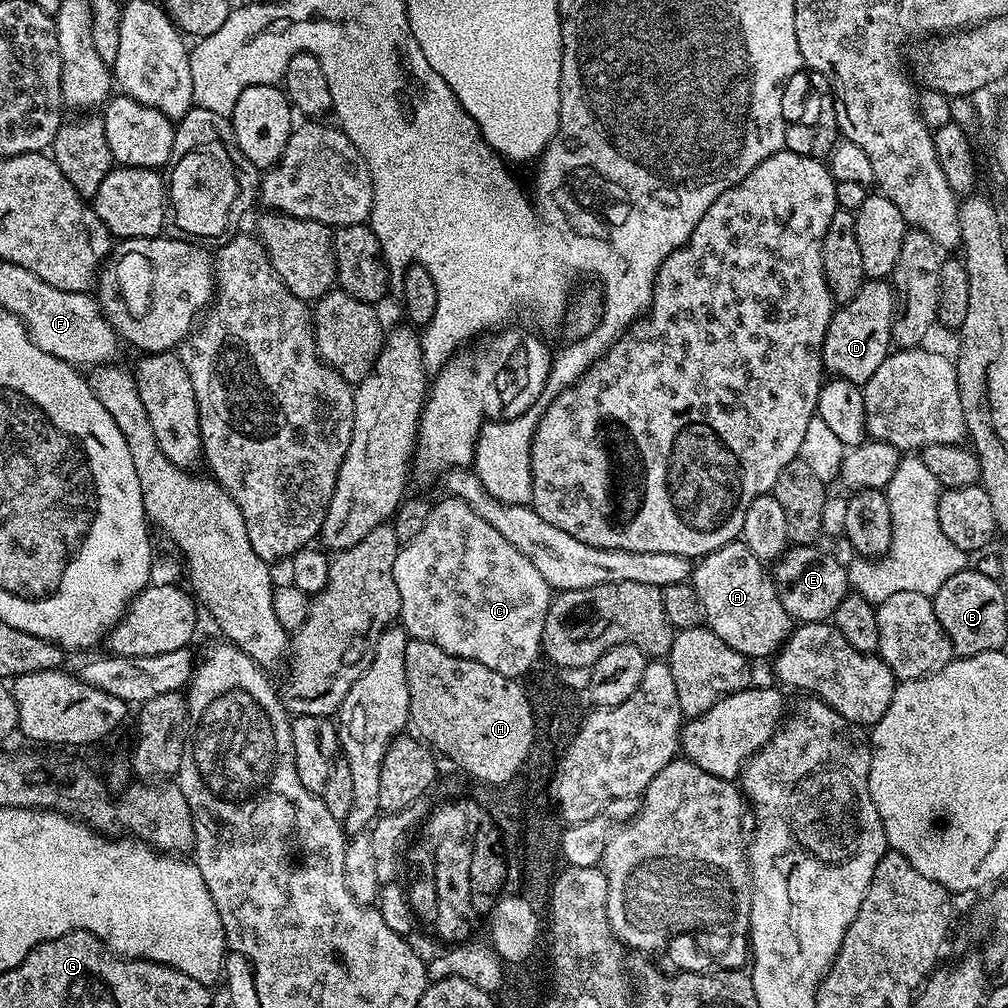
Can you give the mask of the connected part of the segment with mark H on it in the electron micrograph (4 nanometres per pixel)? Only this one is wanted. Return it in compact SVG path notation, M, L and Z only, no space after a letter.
M409 639L406 646L406 682L410 686L411 727L429 749L449 756L464 772L484 786L504 786L516 777L530 754L532 716L525 685L504 677L482 663L455 657L428 641Z

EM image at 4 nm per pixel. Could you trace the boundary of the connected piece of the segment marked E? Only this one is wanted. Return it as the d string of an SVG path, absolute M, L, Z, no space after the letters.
M798 544L789 547L779 559L775 561L774 579L776 593L793 621L800 624L827 621L838 610L838 602L849 594L848 570L839 564L828 552L823 552L820 546Z

